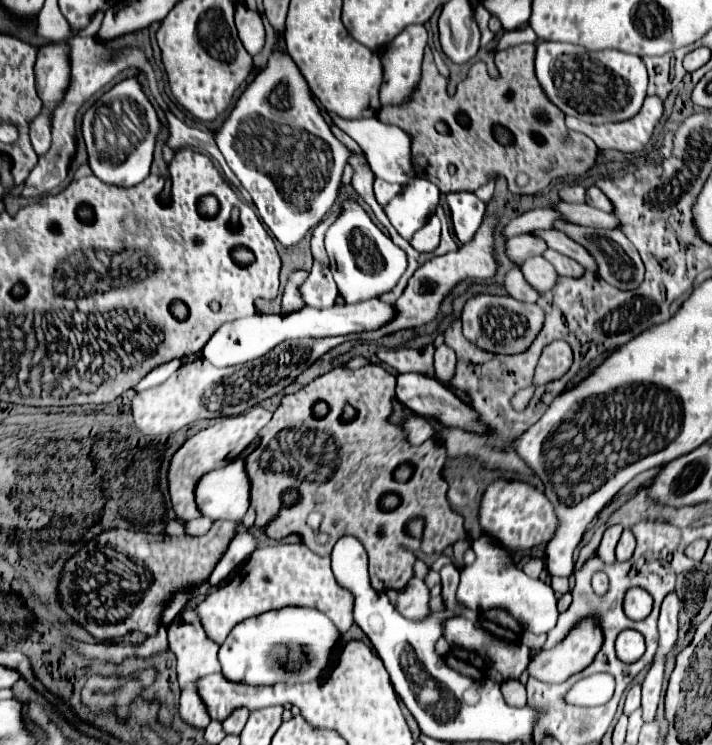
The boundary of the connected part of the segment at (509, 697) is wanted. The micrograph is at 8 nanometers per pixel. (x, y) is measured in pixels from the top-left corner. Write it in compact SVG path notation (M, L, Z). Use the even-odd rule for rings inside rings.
M505 680L501 684L501 694L505 698L505 702L513 708L523 708L527 702L527 694L525 694L525 686L519 680Z

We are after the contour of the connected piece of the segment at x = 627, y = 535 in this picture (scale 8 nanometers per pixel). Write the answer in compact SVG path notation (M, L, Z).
M623 530L621 540L619 540L617 548L615 548L617 560L619 560L619 562L625 562L627 558L631 558L633 550L635 550L635 536L633 536L633 532L631 532L631 530Z

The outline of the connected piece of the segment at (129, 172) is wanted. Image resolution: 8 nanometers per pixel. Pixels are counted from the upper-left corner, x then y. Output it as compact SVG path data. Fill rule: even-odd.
M135 78L115 84L115 88L111 88L105 96L101 96L97 104L93 104L83 114L81 130L87 142L89 166L93 174L101 182L121 188L131 188L133 184L143 182L151 170L153 146L159 126L161 126L159 118ZM105 134L115 134L115 138L107 140Z

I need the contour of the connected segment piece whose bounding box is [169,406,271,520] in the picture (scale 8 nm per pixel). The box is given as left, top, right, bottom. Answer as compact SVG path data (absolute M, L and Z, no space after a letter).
M255 406L239 416L229 416L223 422L217 422L215 426L209 426L209 428L197 432L193 438L189 438L179 448L179 452L171 460L169 492L171 492L173 508L181 520L193 520L193 518L201 516L197 502L195 502L195 488L197 488L197 482L203 478L203 474L207 474L215 468L221 468L225 464L225 460L239 456L259 436L261 428L265 428L269 424L269 420L271 420L271 412Z

